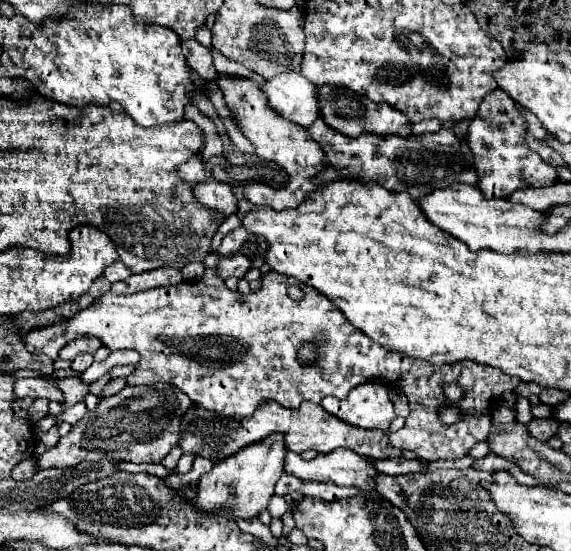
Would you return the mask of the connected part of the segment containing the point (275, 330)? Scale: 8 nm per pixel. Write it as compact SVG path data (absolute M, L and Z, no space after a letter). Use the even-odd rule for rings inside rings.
M207 268L203 278L197 282L181 282L177 286L165 286L165 288L153 288L145 290L141 294L129 294L129 296L119 296L113 292L105 292L95 302L77 312L69 320L59 320L49 326L33 328L23 336L23 342L31 354L47 354L49 358L57 358L59 350L69 344L71 340L89 336L97 338L107 346L111 352L131 348L141 354L141 362L137 364L137 380L127 382L127 386L141 386L141 384L157 384L157 382L167 382L175 384L181 388L193 404L205 406L207 410L241 418L253 414L253 410L263 402L263 400L275 400L277 404L285 408L299 408L303 400L311 400L319 404L325 396L335 396L335 398L345 398L351 388L369 382L369 380L379 380L383 378L387 386L403 390L403 394L409 398L411 414L405 420L405 426L399 432L389 434L389 442L399 448L399 450L413 450L421 460L455 460L467 456L467 452L477 444L487 440L489 426L491 426L491 408L493 400L501 396L505 390L515 390L519 380L513 376L507 376L501 370L493 370L489 366L481 366L475 362L455 362L453 366L429 366L429 362L421 362L415 358L405 358L405 354L397 354L391 350L385 350L361 330L357 330L353 324L347 322L347 318L325 298L319 290L313 290L311 286L301 284L305 290L303 300L291 300L287 296L287 286L297 284L295 278L269 272L265 280L261 280L261 290L251 292L247 296L239 292L231 292L224 284L224 280L217 278L213 274L213 268ZM303 340L313 340L321 342L321 362L315 366L303 366L297 364L297 348ZM445 382L457 382L459 386L465 388L465 396L461 398L459 406L465 412L465 420L457 422L457 426L443 428L439 422L439 406L443 402L449 402L443 394L443 384Z

